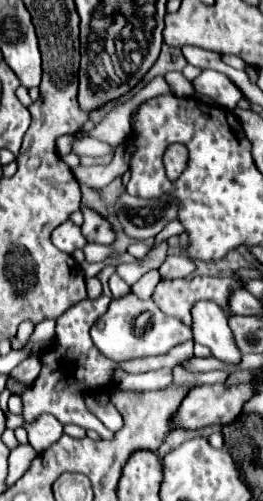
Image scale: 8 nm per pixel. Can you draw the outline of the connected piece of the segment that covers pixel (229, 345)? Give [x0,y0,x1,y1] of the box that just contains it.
[191,300,241,364]

